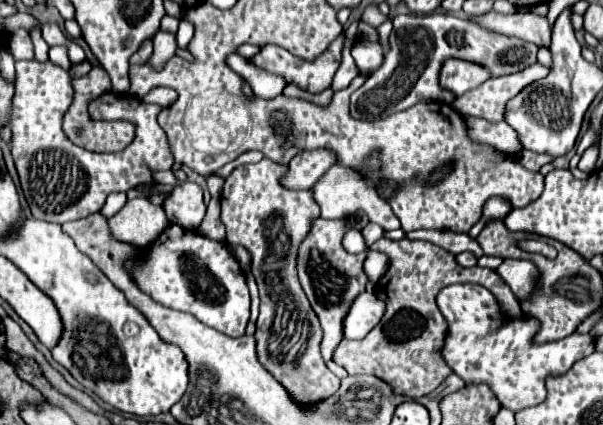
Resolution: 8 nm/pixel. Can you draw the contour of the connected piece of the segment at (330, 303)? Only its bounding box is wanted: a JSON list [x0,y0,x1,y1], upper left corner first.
[298,218,368,362]

